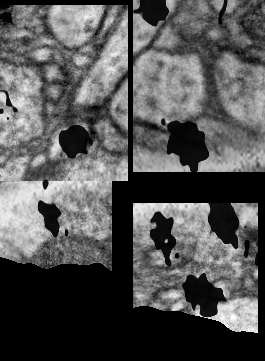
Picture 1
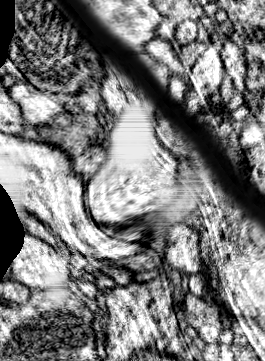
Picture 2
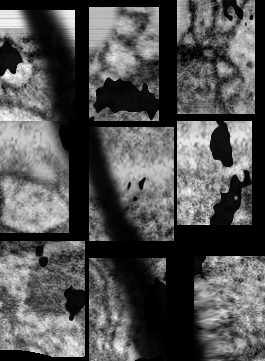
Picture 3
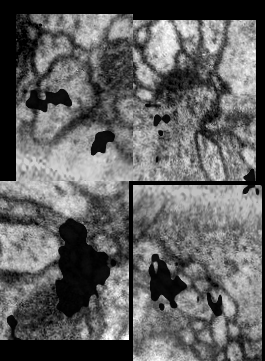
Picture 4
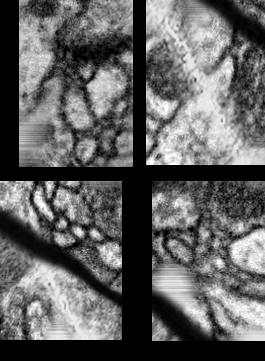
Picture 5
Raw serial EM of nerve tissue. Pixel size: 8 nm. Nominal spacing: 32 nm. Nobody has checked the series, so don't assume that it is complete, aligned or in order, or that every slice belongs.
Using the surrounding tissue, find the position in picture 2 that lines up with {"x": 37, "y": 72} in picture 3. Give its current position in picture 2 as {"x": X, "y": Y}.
{"x": 66, "y": 107}

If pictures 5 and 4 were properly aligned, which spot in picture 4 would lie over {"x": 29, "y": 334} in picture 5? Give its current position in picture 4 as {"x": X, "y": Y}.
{"x": 216, "y": 149}

